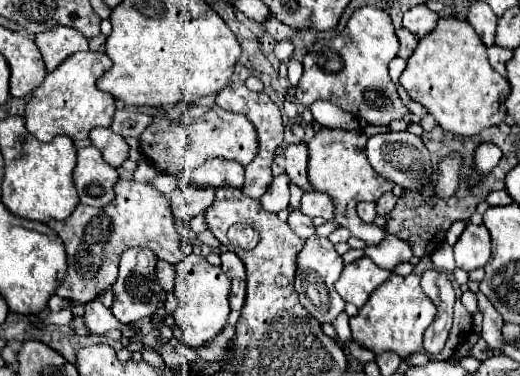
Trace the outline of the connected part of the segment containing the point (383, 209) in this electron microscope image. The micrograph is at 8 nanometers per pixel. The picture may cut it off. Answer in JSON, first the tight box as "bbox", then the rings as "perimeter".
{"bbox":[376,193,398,217],"perimeter":[[[386,193],[386,195],[382,195],[382,197],[376,201],[376,211],[378,211],[378,215],[386,217],[386,215],[394,209],[396,201],[398,201],[398,199],[396,199],[394,193]]]}

